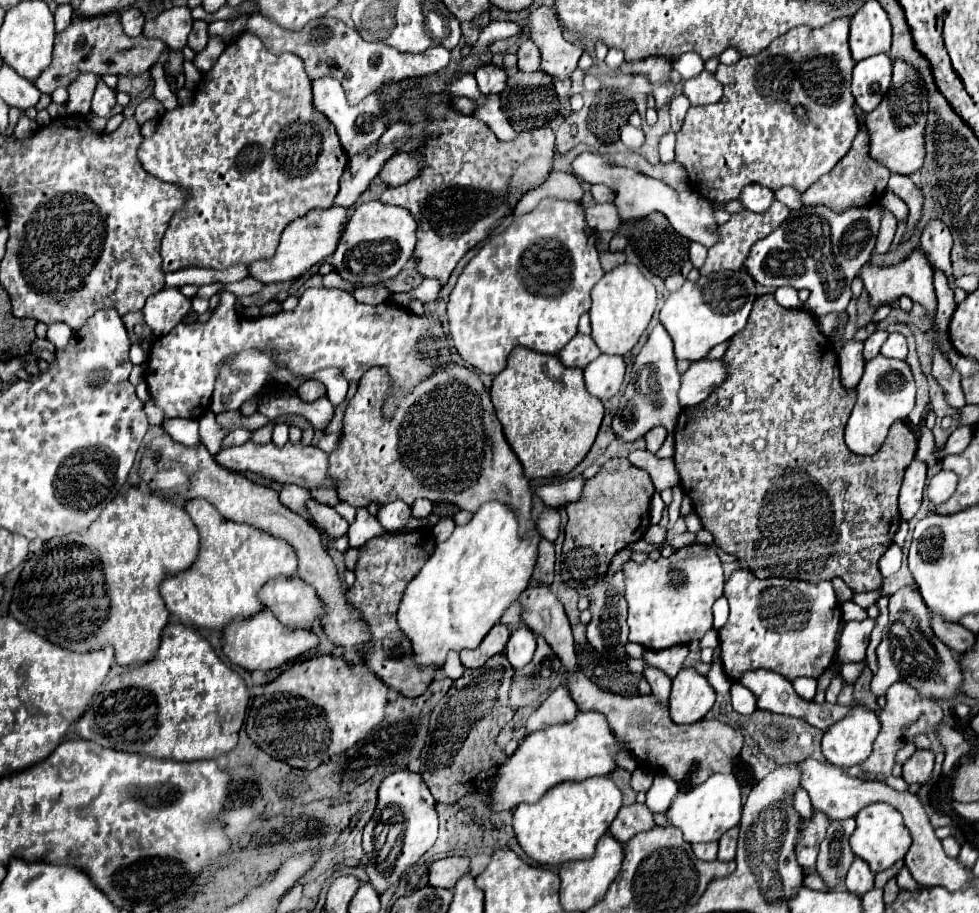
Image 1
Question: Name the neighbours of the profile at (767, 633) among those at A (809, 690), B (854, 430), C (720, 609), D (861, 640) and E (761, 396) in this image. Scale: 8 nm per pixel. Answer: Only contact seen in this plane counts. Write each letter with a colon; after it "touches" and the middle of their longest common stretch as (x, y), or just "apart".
A: touches (804, 676)
B: apart
C: touches (728, 612)
D: touches (836, 642)
E: touches (784, 577)

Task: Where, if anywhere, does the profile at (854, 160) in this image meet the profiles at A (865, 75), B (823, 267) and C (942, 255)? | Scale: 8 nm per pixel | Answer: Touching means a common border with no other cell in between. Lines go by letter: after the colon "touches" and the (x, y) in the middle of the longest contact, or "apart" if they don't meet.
A: apart
B: touches (838, 212)
C: apart

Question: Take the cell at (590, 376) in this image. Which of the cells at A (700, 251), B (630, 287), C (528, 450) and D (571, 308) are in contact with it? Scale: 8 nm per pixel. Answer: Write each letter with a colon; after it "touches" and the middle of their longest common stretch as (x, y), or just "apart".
A: apart
B: touches (611, 354)
C: touches (589, 391)
D: apart

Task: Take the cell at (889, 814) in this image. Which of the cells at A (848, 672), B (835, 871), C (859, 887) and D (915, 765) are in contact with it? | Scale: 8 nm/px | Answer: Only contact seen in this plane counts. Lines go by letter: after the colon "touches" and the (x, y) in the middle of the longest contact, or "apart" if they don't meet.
A: apart
B: touches (849, 838)
C: touches (867, 863)
D: apart

